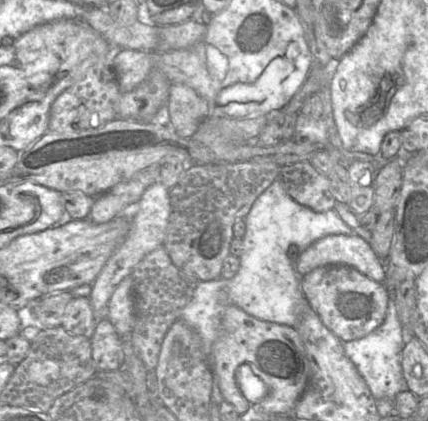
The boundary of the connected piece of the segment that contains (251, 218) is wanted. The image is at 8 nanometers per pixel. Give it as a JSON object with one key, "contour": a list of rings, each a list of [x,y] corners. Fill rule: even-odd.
{"contour":[[[277,179],[257,197],[244,219],[246,232],[243,236],[240,267],[237,273],[230,279],[220,276],[209,281],[199,281],[191,300],[179,317],[200,335],[209,363],[224,309],[229,304],[238,306],[260,320],[296,328],[298,304],[304,294],[301,291],[302,277],[296,271],[296,260],[292,261],[287,255],[290,245],[297,245],[299,255],[320,238],[354,233],[335,209],[316,212],[297,203],[286,193]]]}

